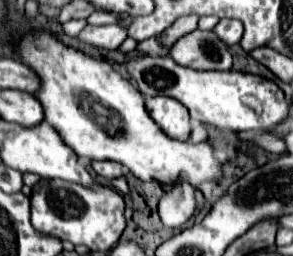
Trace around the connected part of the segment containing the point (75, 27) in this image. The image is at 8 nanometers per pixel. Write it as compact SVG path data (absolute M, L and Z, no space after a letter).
M74 19L64 23L62 27L66 34L74 37L77 36L87 24L88 22L85 19Z

